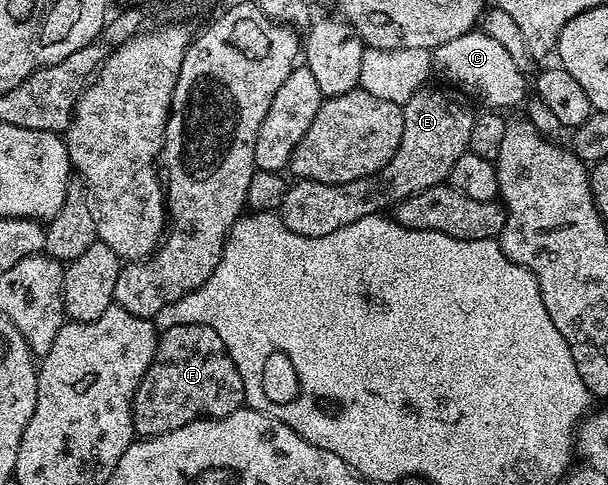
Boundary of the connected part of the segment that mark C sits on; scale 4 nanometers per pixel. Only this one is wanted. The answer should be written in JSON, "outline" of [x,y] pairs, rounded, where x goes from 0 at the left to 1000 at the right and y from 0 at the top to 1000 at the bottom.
{"outline":[[[775,64],[738,82],[737,89],[712,103],[711,134],[719,148],[722,142],[743,173],[781,192],[799,214],[794,219],[808,227],[832,229],[837,216],[857,219],[867,206],[867,153],[852,136],[849,122],[836,113],[836,103],[824,89],[816,89],[816,80],[809,80],[809,72],[801,68]]]}

